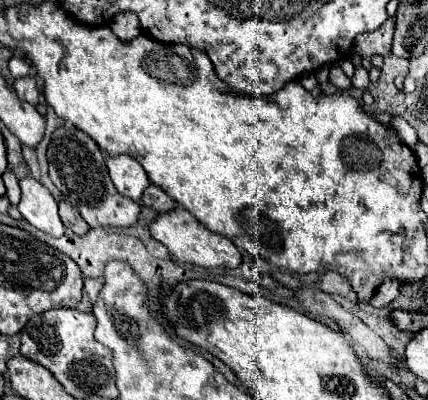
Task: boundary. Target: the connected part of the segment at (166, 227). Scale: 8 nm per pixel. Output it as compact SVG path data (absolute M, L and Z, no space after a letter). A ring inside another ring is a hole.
M175 208L167 214L161 214L151 226L151 236L155 240L159 240L169 254L179 260L179 262L187 262L187 264L195 264L195 266L203 266L203 268L237 268L241 264L241 254L235 248L235 244L229 238L223 238L221 234L213 234L209 232L199 220L195 220L185 208Z

